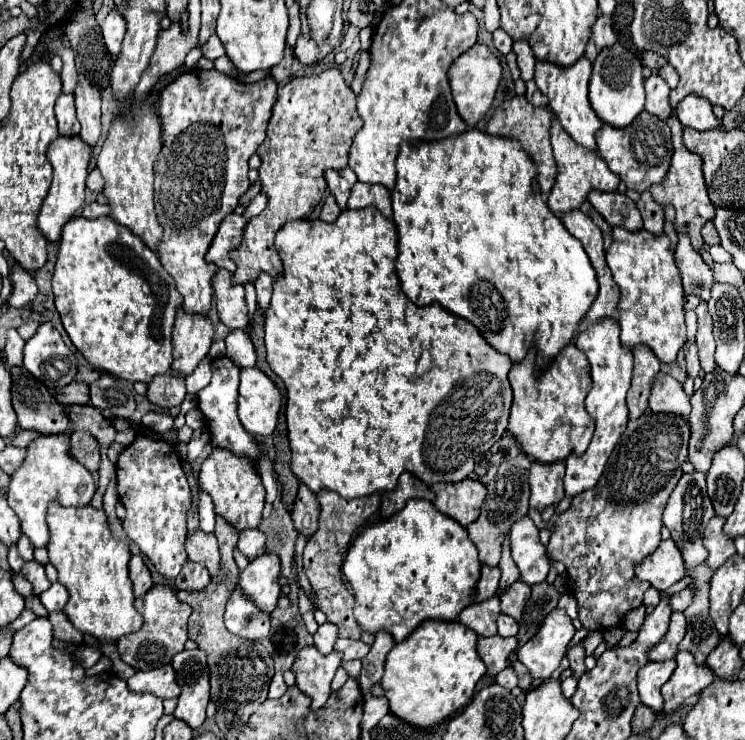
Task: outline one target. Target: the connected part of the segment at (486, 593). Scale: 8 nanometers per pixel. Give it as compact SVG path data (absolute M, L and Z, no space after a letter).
M482 566L482 576L478 580L478 594L474 600L482 602L482 600L488 600L496 594L498 590L498 580L500 580L500 568L498 566Z

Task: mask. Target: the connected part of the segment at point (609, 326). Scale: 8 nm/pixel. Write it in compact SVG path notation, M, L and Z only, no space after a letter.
M614 318L596 320L592 326L588 326L586 332L580 332L574 340L576 348L582 350L590 364L590 378L592 388L586 398L586 410L596 420L596 428L592 434L592 442L588 444L588 450L582 456L568 456L566 458L566 476L564 476L564 490L566 496L576 496L592 486L596 486L600 474L604 472L604 466L608 462L608 456L612 454L612 448L620 440L622 432L626 430L628 422L628 408L626 408L626 390L630 388L630 376L632 376L632 352L626 346L620 346L620 324Z

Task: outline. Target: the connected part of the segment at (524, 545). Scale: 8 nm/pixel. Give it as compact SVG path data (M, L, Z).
M524 516L510 528L510 552L520 570L520 580L526 584L538 584L548 576L546 548L538 538L536 524Z

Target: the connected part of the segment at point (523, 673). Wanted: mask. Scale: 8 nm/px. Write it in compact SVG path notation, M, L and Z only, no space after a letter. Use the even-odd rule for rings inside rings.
M514 662L514 670L516 670L516 674L518 674L518 688L522 688L524 692L528 692L530 690L530 684L532 684L532 676L530 676L530 672L520 664L520 662Z

